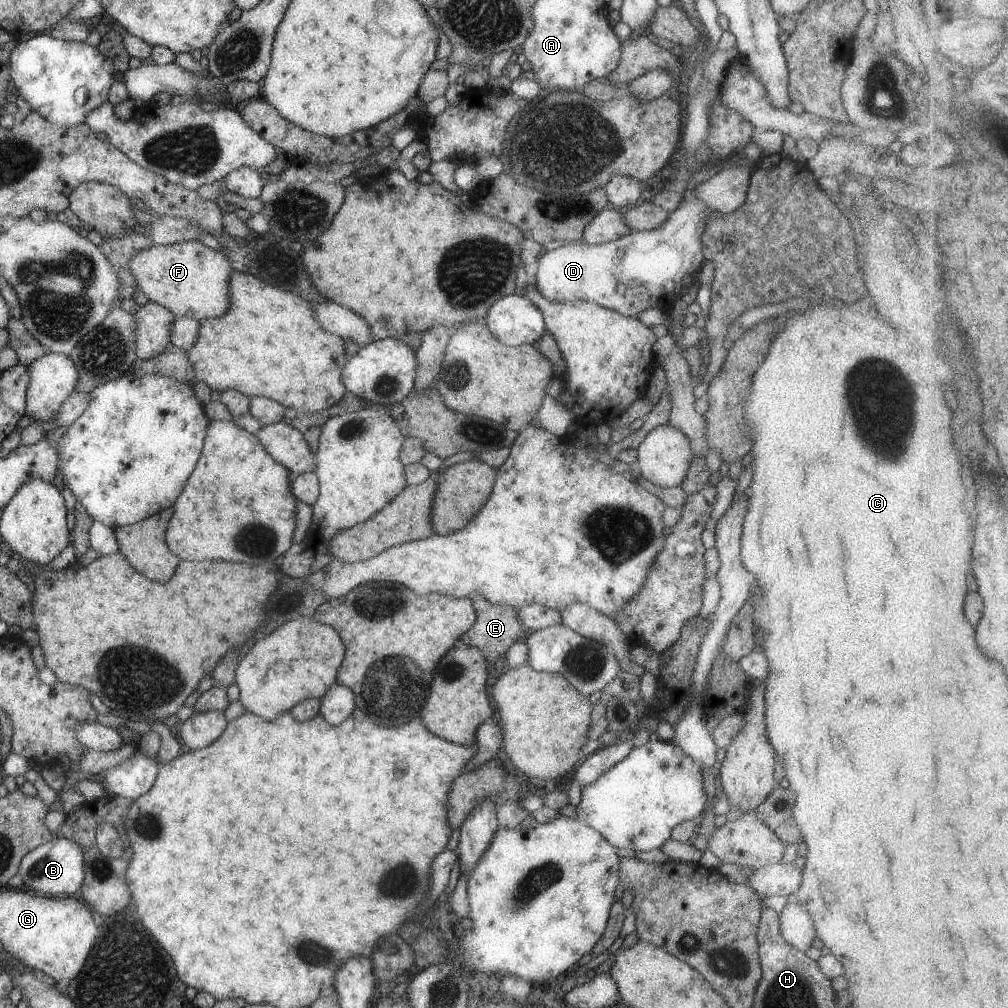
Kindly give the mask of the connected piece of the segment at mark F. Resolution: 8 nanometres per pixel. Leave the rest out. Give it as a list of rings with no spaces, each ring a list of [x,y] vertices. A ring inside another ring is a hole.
[[[183,241],[172,245],[154,245],[137,252],[129,264],[138,289],[148,301],[163,306],[175,317],[187,317],[199,322],[201,319],[220,317],[230,305],[228,282],[234,267],[225,258],[225,251],[214,251],[200,241]]]

